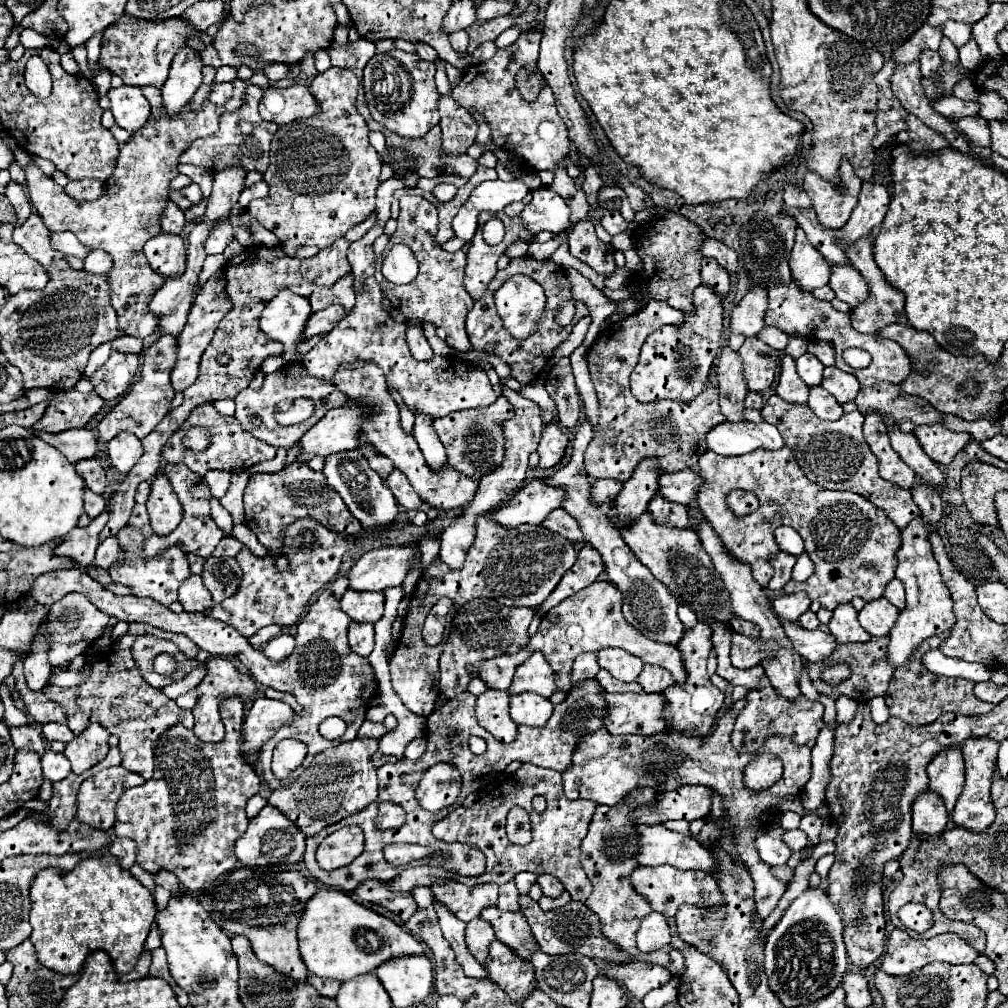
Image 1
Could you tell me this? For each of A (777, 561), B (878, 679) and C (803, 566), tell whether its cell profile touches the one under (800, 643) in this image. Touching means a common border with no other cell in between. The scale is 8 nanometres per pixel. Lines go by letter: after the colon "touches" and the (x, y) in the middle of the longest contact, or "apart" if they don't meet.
A: apart
B: touches (834, 652)
C: apart

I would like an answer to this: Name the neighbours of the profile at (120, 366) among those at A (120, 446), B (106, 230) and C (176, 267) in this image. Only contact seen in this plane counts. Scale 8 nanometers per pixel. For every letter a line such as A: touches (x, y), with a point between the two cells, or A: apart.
A: apart
B: apart
C: apart

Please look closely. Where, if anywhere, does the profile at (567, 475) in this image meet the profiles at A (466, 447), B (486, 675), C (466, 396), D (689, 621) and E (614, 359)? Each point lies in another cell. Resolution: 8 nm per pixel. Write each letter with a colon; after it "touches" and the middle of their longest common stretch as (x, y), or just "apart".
A: apart
B: touches (632, 624)
C: apart
D: touches (678, 616)
E: touches (583, 455)

